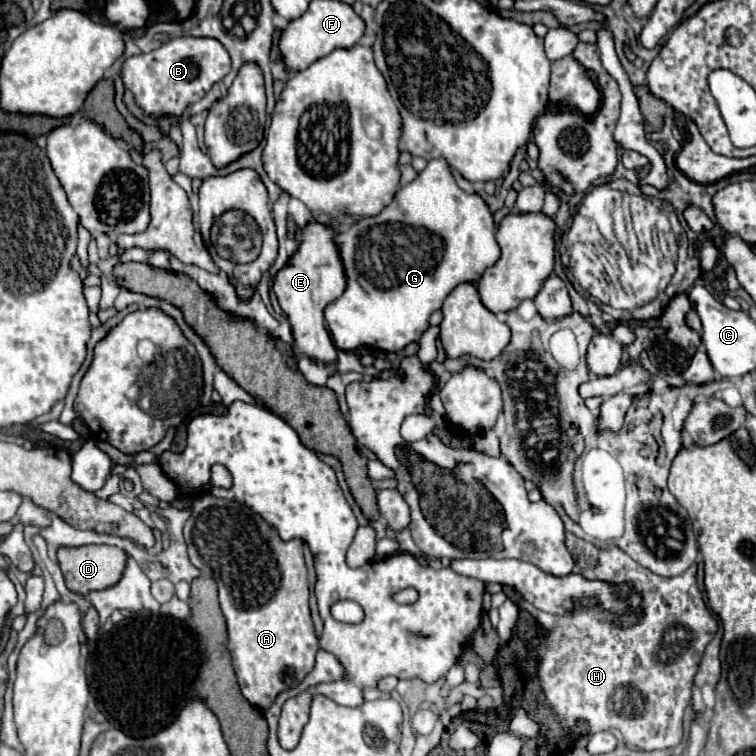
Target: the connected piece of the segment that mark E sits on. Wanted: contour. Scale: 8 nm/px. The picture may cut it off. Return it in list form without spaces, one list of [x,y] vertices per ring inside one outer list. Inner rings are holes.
[[[307,222],[305,226],[297,228],[295,240],[299,242],[299,246],[289,258],[289,262],[275,274],[273,282],[273,292],[277,294],[277,300],[293,328],[297,356],[307,356],[321,362],[337,360],[337,348],[325,328],[323,310],[327,304],[337,300],[347,286],[341,250],[335,244],[335,236],[335,228],[325,226],[321,222]]]

